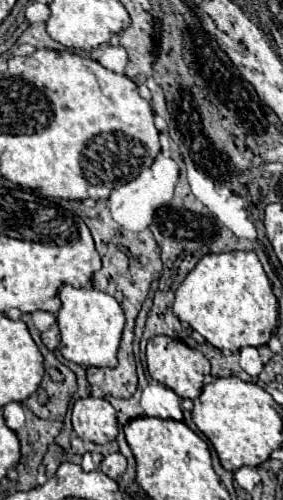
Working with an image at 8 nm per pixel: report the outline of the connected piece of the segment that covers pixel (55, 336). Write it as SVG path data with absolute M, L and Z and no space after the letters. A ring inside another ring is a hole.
M53 324L49 330L41 332L41 340L43 340L43 344L45 344L49 350L55 350L57 344L59 344L59 328L57 328L57 324Z

